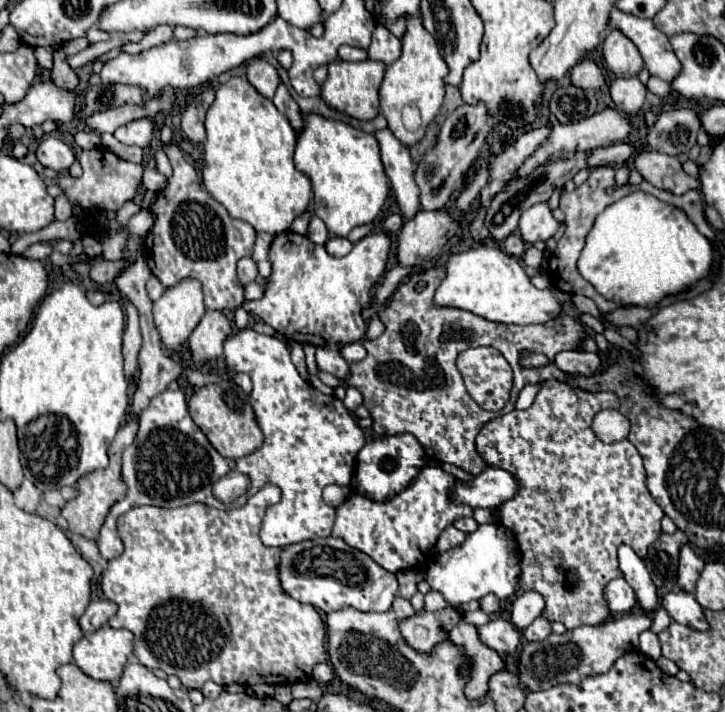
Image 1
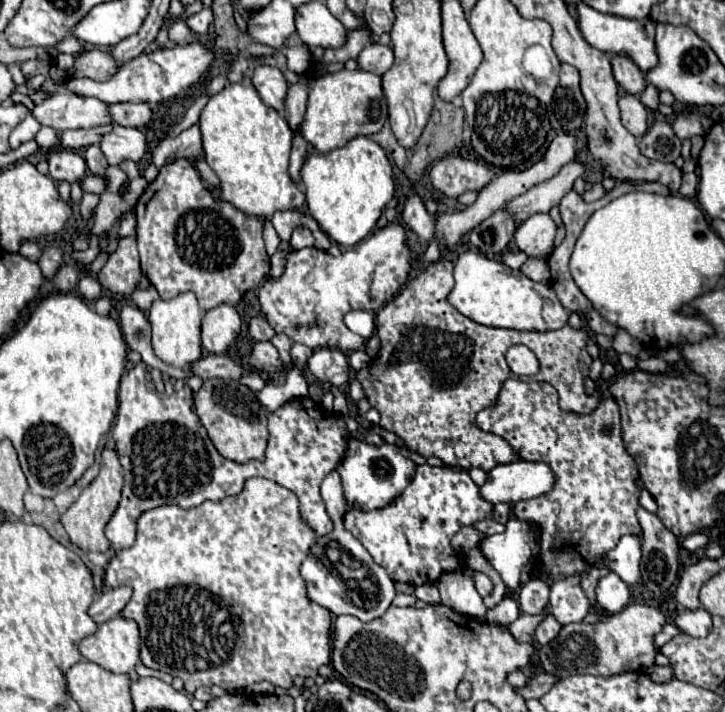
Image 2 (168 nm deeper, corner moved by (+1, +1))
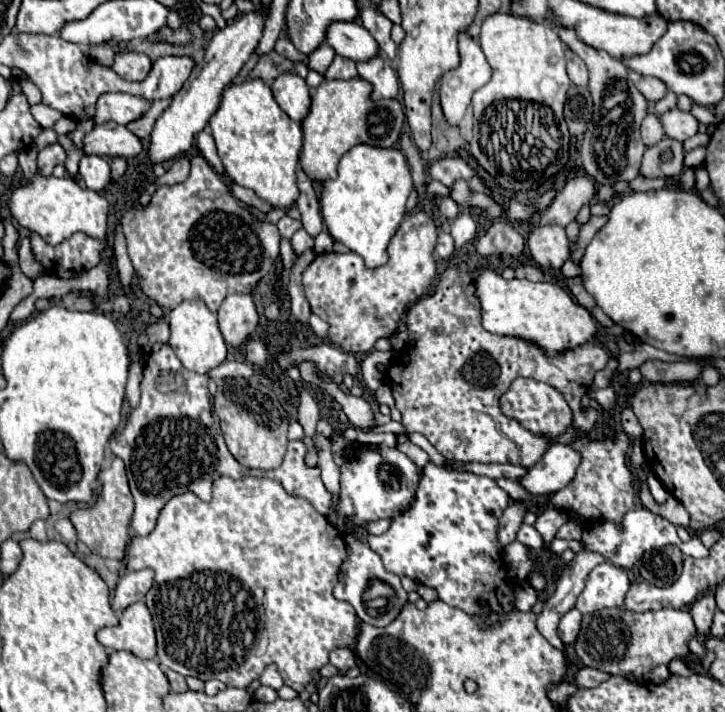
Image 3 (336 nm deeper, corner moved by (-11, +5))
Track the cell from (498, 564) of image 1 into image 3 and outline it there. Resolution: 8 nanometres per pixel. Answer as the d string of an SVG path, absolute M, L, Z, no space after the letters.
M548 509L544 511L538 519L536 519L536 529L538 533L544 537L546 543L550 543L558 531L560 525L564 525L568 521L568 513L566 511L560 511L560 509Z

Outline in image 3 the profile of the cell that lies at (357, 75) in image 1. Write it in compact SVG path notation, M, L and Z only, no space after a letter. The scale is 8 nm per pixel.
M360 77L348 81L322 81L316 87L312 95L310 113L302 121L304 145L298 161L300 169L312 181L324 183L326 179L334 179L338 161L354 145L366 143L372 147L386 149L398 141L404 125L402 105L398 101L372 101L368 93L372 93L372 85L360 81Z

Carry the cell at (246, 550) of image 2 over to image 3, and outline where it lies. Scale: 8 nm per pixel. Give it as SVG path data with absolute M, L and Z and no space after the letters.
M220 477L212 483L210 503L200 501L190 491L182 493L182 495L174 495L160 511L160 517L158 517L154 531L146 537L132 539L128 553L126 553L126 569L138 571L138 569L150 567L156 573L154 585L146 593L146 605L148 605L152 619L154 619L156 639L158 639L158 663L162 667L168 667L184 677L192 675L192 677L198 677L202 681L220 679L228 687L248 687L252 681L260 679L262 671L270 663L274 663L280 677L284 679L284 685L302 693L306 689L306 685L312 681L314 673L328 663L330 651L336 647L354 647L356 637L358 637L360 623L358 623L358 615L356 615L354 607L346 601L338 601L332 595L334 585L338 583L340 565L344 563L344 559L346 559L346 545L344 545L342 533L334 525L330 525L330 521L324 515L316 513L316 509L312 509L312 505L308 505L308 501L288 495L278 481L272 481L266 477L242 477L242 479Z

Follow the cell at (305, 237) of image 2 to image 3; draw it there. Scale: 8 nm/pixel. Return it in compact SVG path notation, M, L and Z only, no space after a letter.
M300 229L300 231L296 231L296 233L292 235L290 243L292 243L294 253L296 253L296 255L302 255L306 249L310 249L310 247L314 245L314 239L312 239L304 229Z

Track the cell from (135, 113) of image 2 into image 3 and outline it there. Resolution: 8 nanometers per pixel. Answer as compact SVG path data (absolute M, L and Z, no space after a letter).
M154 101L154 103L152 103L152 109L150 109L144 117L140 117L140 121L132 121L132 123L126 125L128 131L132 131L138 139L142 139L142 141L146 143L148 137L150 137L152 127L154 127L154 123L156 123L156 119L162 115L162 111L164 111L168 105L170 105L170 101Z

